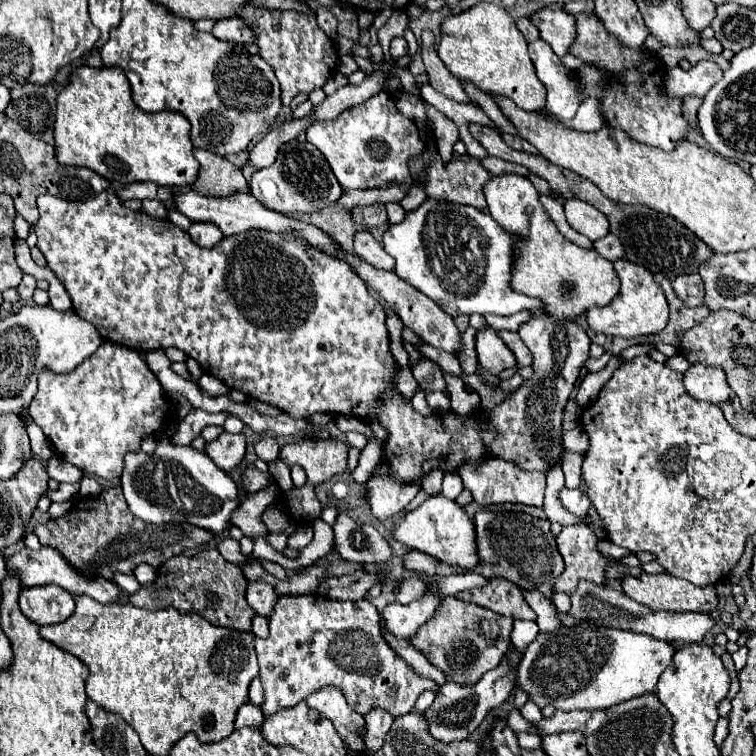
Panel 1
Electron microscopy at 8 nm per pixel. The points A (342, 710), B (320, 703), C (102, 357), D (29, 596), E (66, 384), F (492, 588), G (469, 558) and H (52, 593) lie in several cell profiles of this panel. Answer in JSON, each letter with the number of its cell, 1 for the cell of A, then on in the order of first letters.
{"A":1,"B":1,"C":2,"D":3,"E":2,"F":4,"G":5,"H":3}

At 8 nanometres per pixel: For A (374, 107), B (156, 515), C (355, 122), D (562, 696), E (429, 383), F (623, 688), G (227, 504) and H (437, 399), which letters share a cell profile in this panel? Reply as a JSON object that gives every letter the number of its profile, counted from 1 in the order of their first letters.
{"A":1,"B":2,"C":1,"D":3,"E":4,"F":3,"G":2,"H":5}

